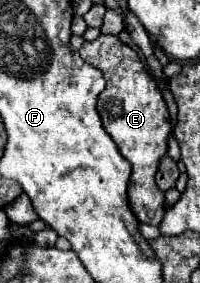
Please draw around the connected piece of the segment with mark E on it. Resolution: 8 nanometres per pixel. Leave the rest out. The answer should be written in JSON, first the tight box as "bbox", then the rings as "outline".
{"bbox":[79,35,173,225],"outline":[[[101,35],[95,41],[85,41],[79,49],[79,55],[103,71],[107,81],[105,91],[99,95],[97,111],[101,115],[105,131],[111,135],[119,153],[131,163],[133,173],[129,179],[129,201],[131,209],[137,215],[139,223],[159,225],[165,213],[165,195],[155,183],[155,173],[159,169],[159,161],[167,153],[167,141],[173,131],[169,109],[163,101],[163,95],[157,83],[147,73],[139,55],[125,43],[121,43],[115,35]]]}

